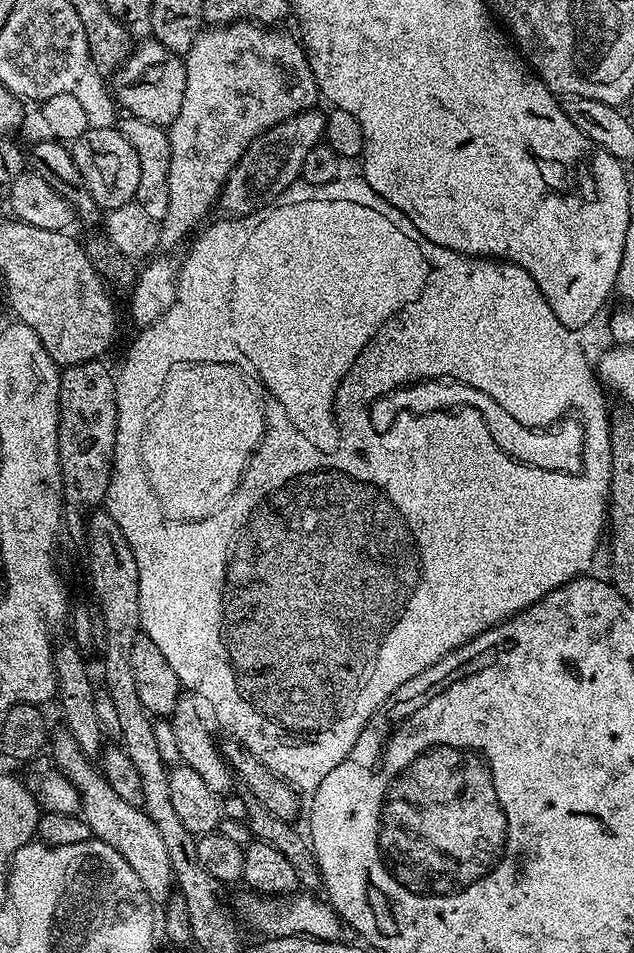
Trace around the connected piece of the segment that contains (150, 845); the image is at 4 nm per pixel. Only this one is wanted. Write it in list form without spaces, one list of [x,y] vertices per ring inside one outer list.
[[[62,734],[56,741],[53,739],[50,753],[58,771],[66,774],[66,778],[70,778],[74,786],[78,786],[79,815],[83,816],[90,826],[93,837],[106,846],[118,850],[118,854],[126,858],[130,870],[138,874],[138,882],[142,882],[153,905],[167,904],[174,891],[170,857],[166,855],[166,846],[162,842],[162,837],[158,835],[154,822],[150,822],[143,807],[126,802],[126,798],[120,797],[114,791],[114,786],[110,786],[110,782],[104,777],[103,771],[94,763],[93,757],[87,756],[69,734]]]

